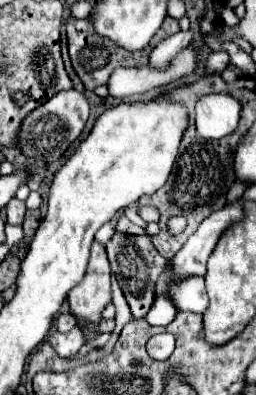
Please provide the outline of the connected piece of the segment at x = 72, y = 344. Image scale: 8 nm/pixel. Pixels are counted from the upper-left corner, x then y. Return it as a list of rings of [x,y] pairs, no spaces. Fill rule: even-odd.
[[[74,327],[74,329],[68,331],[68,333],[58,333],[58,331],[54,331],[54,333],[48,337],[48,343],[56,349],[56,353],[58,353],[60,357],[74,357],[74,355],[80,351],[80,347],[86,343],[86,337],[84,337],[84,333],[82,333],[78,327]]]

